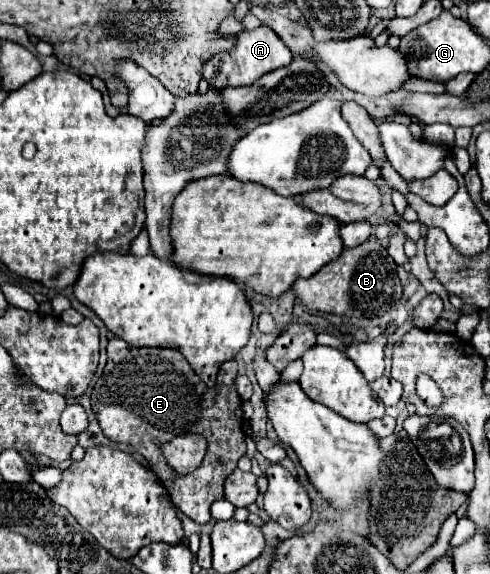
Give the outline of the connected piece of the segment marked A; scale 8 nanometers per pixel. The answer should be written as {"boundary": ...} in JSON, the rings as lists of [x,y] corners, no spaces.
{"boundary":[[[259,26],[237,34],[235,50],[229,50],[211,58],[211,62],[207,62],[205,66],[205,78],[209,80],[211,88],[219,88],[219,90],[227,86],[247,86],[259,80],[263,74],[275,70],[277,66],[287,66],[287,64],[289,64],[289,48],[269,26]]]}

